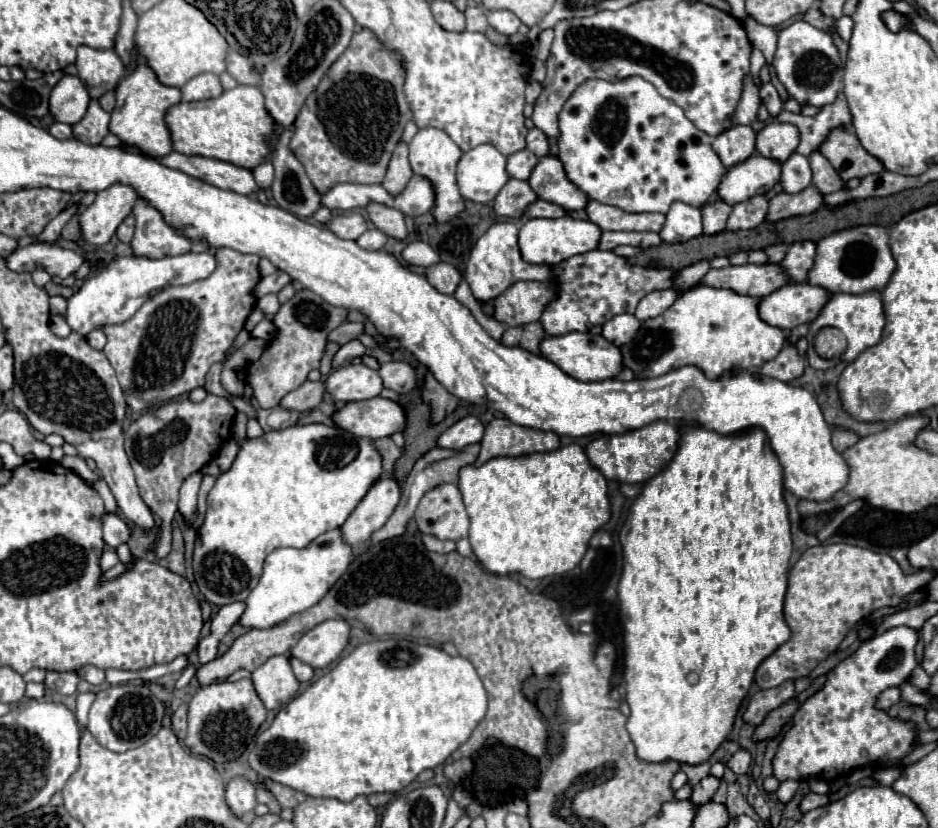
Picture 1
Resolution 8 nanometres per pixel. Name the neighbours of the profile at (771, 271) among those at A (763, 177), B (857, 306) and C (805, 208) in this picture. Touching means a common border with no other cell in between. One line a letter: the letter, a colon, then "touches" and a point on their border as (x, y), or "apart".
A: apart
B: apart
C: apart

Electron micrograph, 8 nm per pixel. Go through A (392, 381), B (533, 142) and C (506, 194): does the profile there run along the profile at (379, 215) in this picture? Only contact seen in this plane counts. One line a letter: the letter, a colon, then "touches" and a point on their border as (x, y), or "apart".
A: apart
B: apart
C: apart

